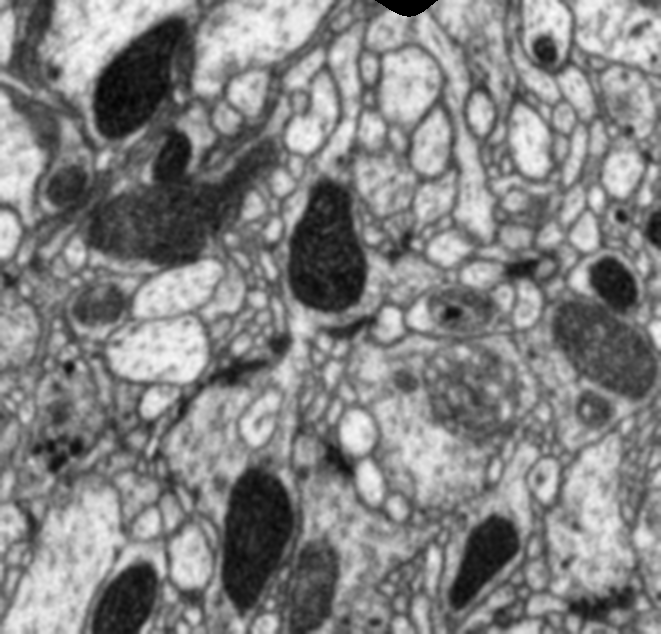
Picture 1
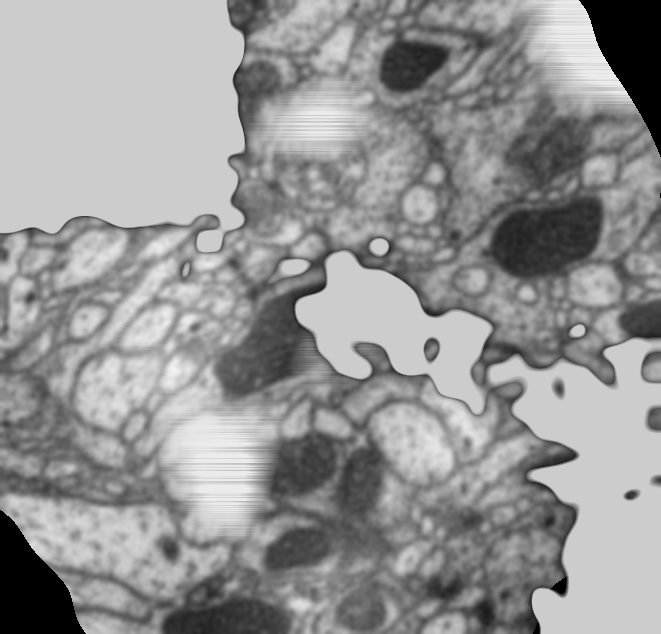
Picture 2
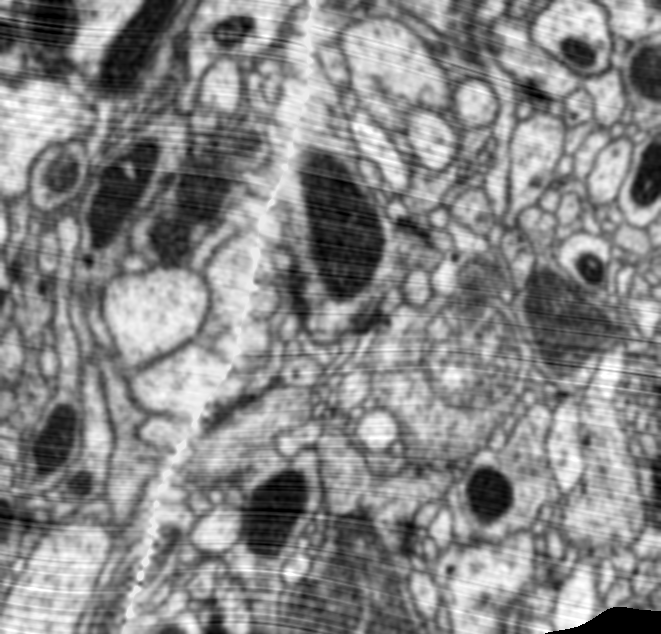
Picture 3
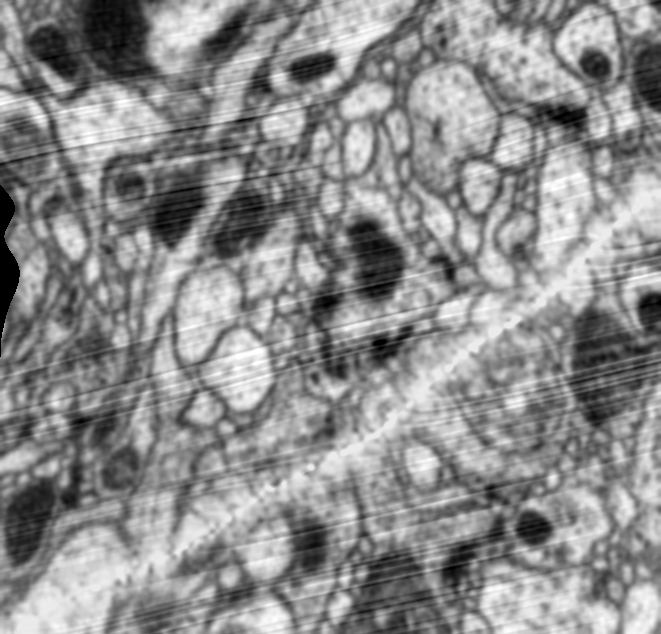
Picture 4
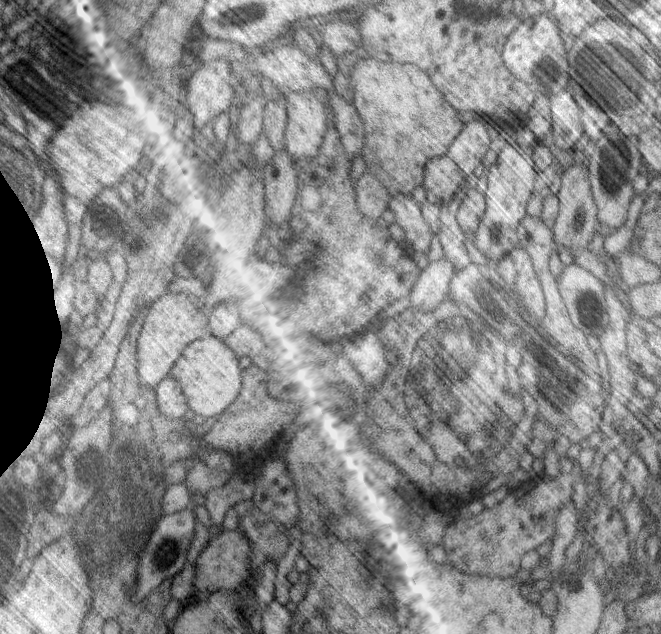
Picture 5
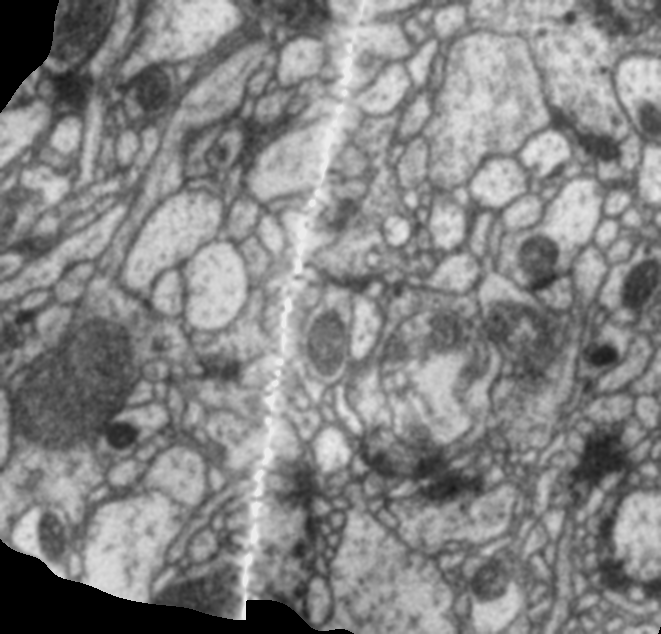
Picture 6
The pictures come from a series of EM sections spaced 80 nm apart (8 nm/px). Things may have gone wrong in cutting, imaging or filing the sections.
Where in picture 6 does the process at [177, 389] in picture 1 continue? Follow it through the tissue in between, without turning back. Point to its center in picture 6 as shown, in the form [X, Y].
[167, 298]

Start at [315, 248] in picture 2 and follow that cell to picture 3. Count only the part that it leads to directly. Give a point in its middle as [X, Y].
[417, 289]

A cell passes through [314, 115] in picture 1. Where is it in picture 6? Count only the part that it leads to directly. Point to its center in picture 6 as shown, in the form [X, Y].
[388, 93]

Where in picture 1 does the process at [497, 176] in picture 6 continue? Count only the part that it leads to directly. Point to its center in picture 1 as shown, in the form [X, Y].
[431, 145]

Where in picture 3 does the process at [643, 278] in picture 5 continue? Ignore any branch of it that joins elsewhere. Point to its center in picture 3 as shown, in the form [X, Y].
[633, 240]

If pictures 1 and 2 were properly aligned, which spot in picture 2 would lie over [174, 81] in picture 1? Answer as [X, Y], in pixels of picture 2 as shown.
[223, 596]

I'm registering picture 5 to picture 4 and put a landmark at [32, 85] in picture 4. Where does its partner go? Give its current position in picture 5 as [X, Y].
[5, 113]

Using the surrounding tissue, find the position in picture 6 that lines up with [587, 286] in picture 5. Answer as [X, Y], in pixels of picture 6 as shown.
[616, 336]

